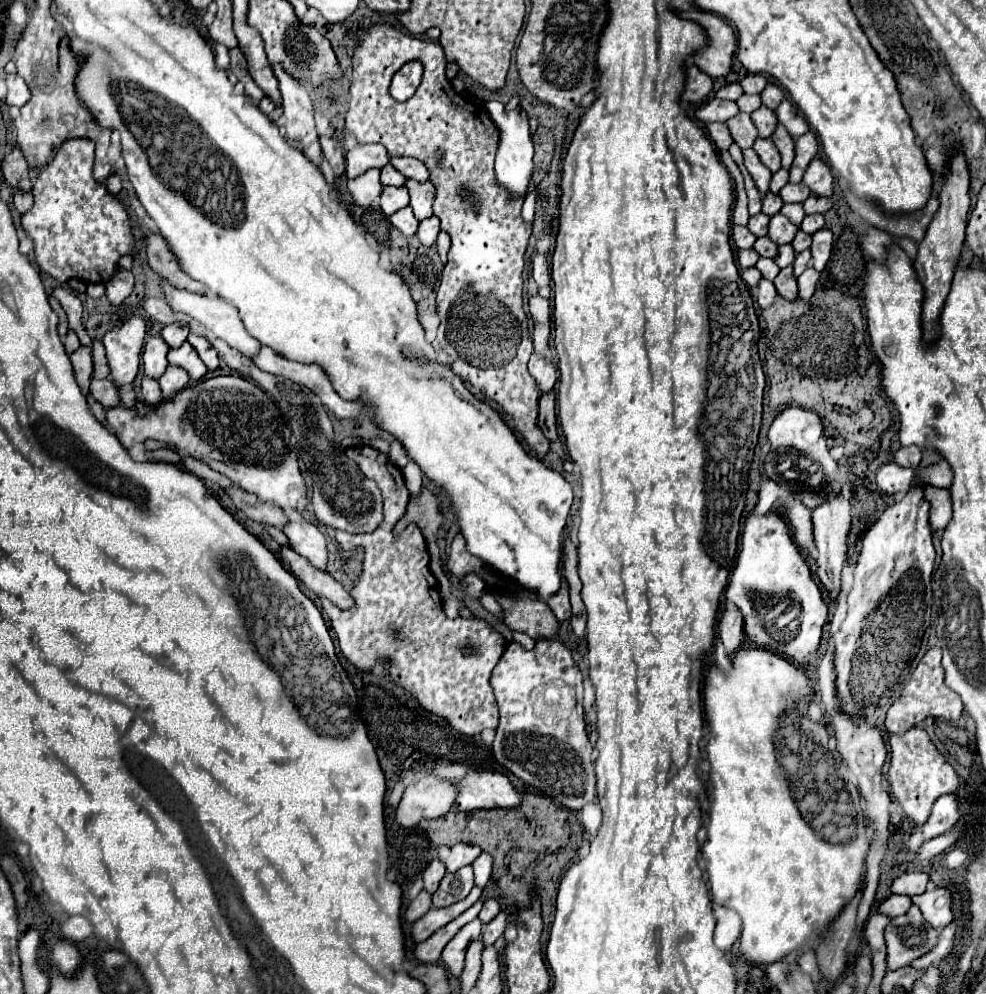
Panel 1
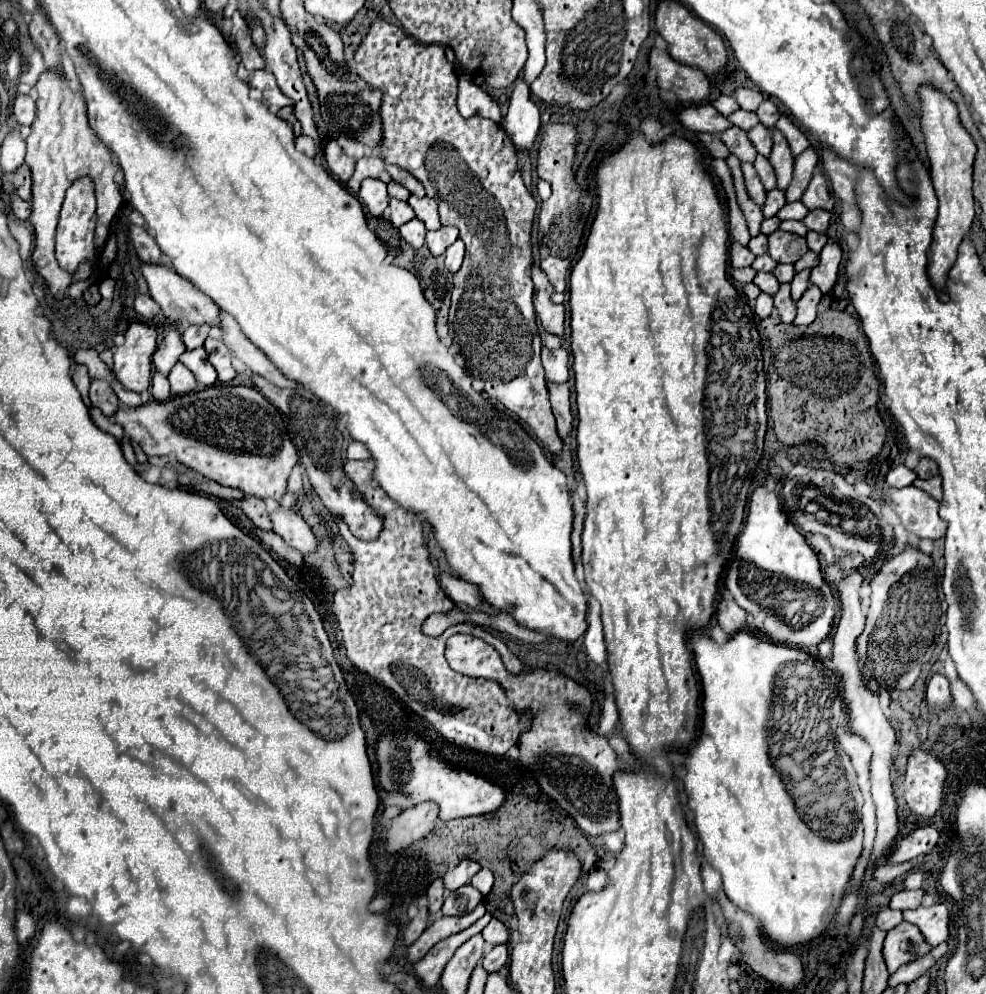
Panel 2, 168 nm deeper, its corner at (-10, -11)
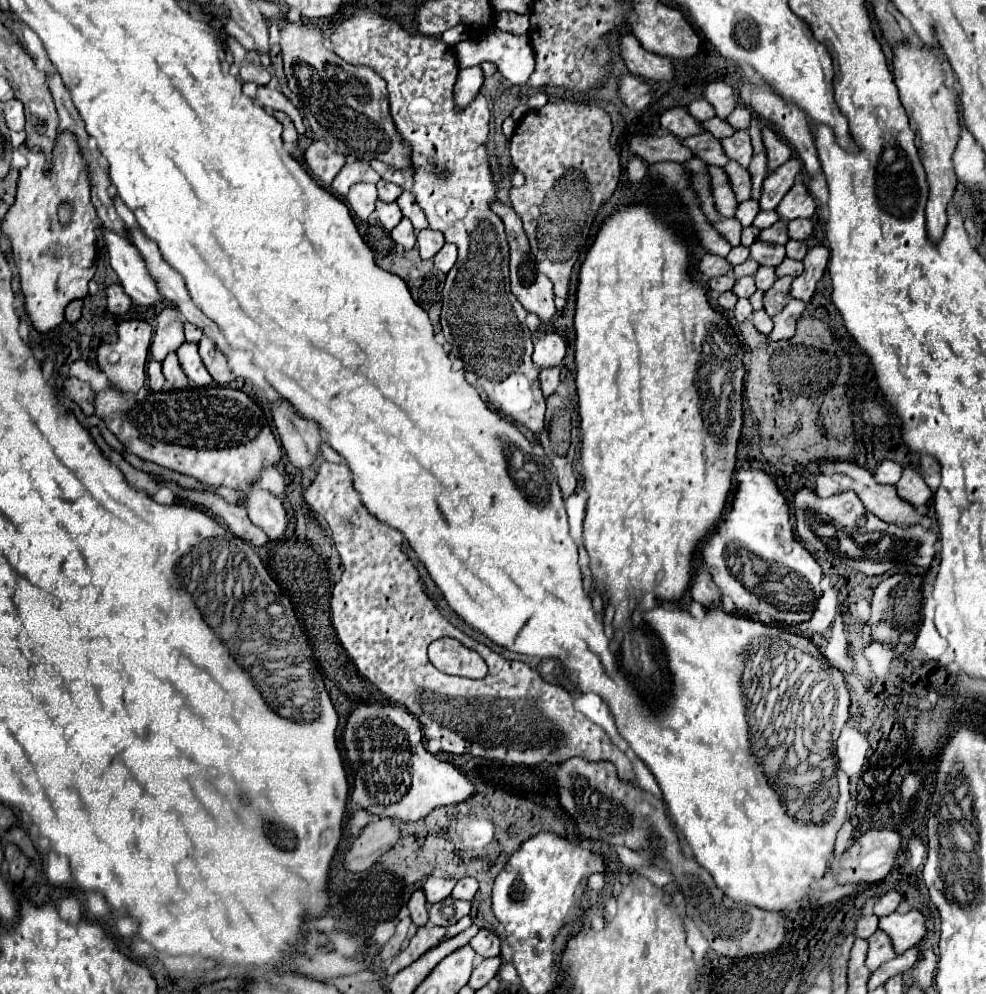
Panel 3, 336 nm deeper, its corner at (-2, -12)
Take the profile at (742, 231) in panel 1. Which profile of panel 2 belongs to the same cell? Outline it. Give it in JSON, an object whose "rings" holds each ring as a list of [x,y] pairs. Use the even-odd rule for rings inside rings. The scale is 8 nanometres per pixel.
{"rings":[[[732,242],[730,246],[730,264],[732,268],[744,268],[744,266],[750,266],[754,262],[754,254],[750,252],[748,246],[742,246],[738,242]]]}

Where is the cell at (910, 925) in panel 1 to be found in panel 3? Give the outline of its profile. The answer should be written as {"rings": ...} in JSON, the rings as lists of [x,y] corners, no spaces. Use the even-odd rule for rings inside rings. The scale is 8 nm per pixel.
{"rings":[[[874,931],[868,937],[868,955],[866,955],[866,967],[870,971],[876,971],[882,963],[886,963],[888,959],[894,959],[896,953],[892,951],[892,945],[888,943],[888,935],[884,935],[882,931]]]}

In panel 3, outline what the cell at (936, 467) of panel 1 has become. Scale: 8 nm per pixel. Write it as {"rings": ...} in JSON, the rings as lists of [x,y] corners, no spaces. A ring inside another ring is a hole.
{"rings":[[[904,469],[900,481],[894,487],[898,491],[898,497],[908,501],[916,509],[924,509],[928,505],[928,501],[932,499],[932,491],[924,483],[922,475],[914,469]]]}

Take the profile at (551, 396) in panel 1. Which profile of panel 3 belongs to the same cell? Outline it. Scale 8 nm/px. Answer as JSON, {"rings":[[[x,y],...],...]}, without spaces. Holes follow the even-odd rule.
{"rings":[[[542,367],[540,369],[540,385],[544,391],[544,397],[552,395],[558,389],[560,383],[560,367]]]}

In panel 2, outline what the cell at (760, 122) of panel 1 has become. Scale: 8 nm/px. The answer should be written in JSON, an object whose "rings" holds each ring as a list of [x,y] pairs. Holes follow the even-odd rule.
{"rings":[[[758,124],[758,126],[754,126],[748,134],[750,134],[752,144],[756,146],[758,154],[770,156],[770,152],[772,152],[772,132],[770,132],[766,126]]]}

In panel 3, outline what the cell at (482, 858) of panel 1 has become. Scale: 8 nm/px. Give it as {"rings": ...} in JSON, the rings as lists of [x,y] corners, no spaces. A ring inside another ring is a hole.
{"rings":[[[464,877],[456,883],[456,887],[452,889],[452,897],[454,899],[466,899],[466,901],[472,901],[474,895],[478,891],[478,881],[472,879],[472,877]]]}

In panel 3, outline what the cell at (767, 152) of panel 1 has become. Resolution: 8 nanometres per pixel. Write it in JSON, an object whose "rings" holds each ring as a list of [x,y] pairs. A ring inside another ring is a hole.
{"rings":[[[728,161],[728,163],[724,165],[724,173],[726,173],[726,177],[728,177],[730,185],[732,185],[732,191],[734,191],[734,195],[736,195],[736,201],[738,201],[738,203],[746,201],[748,195],[750,195],[748,171],[746,171],[744,167],[740,167],[738,163]]]}

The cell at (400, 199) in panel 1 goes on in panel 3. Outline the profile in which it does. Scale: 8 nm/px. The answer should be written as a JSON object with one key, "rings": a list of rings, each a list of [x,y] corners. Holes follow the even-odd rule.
{"rings":[[[376,201],[376,213],[378,213],[378,219],[380,219],[380,223],[388,229],[388,231],[392,231],[398,223],[400,223],[400,219],[402,219],[402,213],[400,213],[400,207],[396,205],[396,203],[384,203],[384,201]]]}

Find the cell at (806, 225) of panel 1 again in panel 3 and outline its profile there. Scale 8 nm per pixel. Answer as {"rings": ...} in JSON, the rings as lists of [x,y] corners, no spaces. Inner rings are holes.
{"rings":[[[788,241],[784,247],[786,247],[786,257],[790,257],[790,259],[802,261],[806,255],[806,243],[804,241]]]}

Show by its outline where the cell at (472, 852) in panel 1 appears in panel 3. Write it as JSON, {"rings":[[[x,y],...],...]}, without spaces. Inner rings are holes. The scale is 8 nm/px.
{"rings":[[[428,877],[426,883],[422,885],[422,891],[426,895],[426,901],[432,903],[440,903],[442,899],[446,899],[452,891],[452,887],[456,885],[456,879],[444,879],[444,877]]]}

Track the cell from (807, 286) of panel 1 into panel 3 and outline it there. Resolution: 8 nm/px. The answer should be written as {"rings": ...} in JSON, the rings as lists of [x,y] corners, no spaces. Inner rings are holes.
{"rings":[[[790,299],[788,305],[772,317],[774,329],[768,335],[770,341],[782,341],[782,339],[790,339],[796,331],[796,321],[800,317],[800,313],[804,311],[804,303],[800,303],[798,299]]]}

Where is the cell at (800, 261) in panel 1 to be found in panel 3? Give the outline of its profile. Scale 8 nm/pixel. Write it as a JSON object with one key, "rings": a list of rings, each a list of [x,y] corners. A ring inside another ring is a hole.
{"rings":[[[782,277],[776,279],[774,285],[764,293],[764,311],[772,317],[776,313],[780,313],[784,309],[784,305],[788,303],[788,289],[790,289],[792,277]]]}

